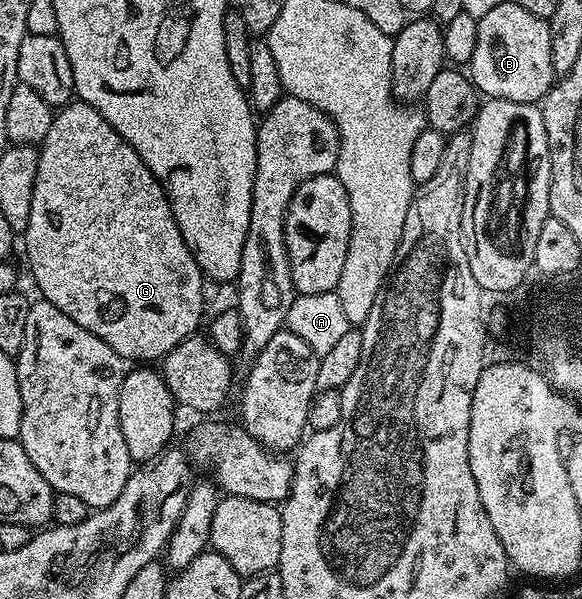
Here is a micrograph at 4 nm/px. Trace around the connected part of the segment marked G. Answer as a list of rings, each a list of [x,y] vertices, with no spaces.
[[[71,101],[55,114],[48,133],[42,139],[38,147],[38,168],[36,169],[36,181],[32,189],[32,213],[28,213],[28,225],[24,232],[26,238],[26,259],[30,262],[30,275],[34,283],[39,287],[41,298],[47,299],[60,313],[68,313],[76,325],[84,325],[88,333],[96,333],[100,341],[104,341],[124,361],[161,361],[170,350],[180,345],[182,341],[199,330],[202,323],[202,283],[204,276],[201,269],[196,265],[184,237],[174,220],[174,214],[170,208],[170,202],[166,191],[161,183],[140,161],[140,153],[116,133],[92,105],[81,101]]]

